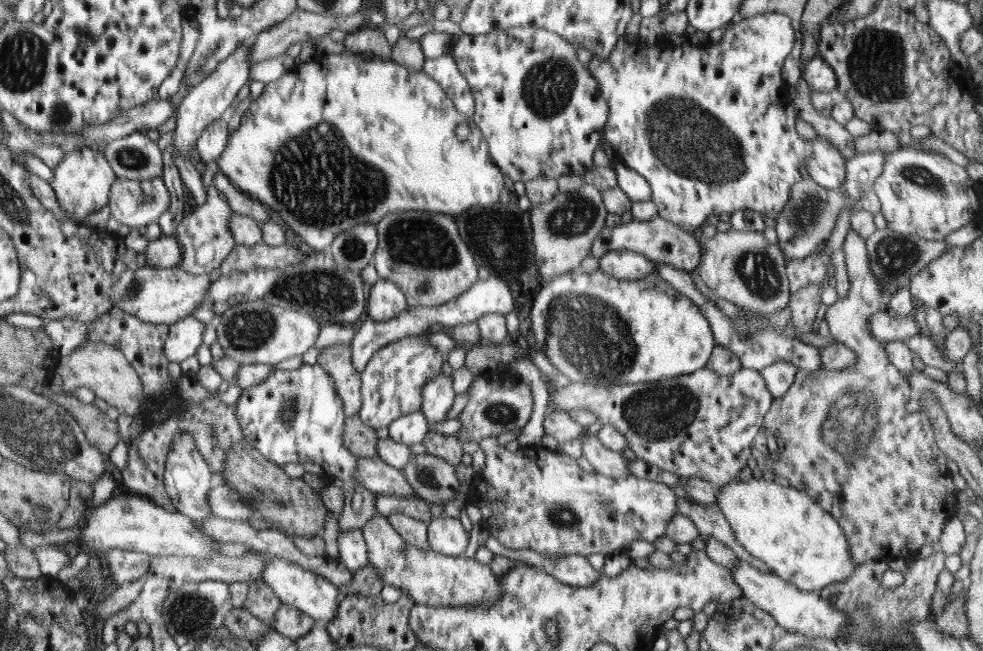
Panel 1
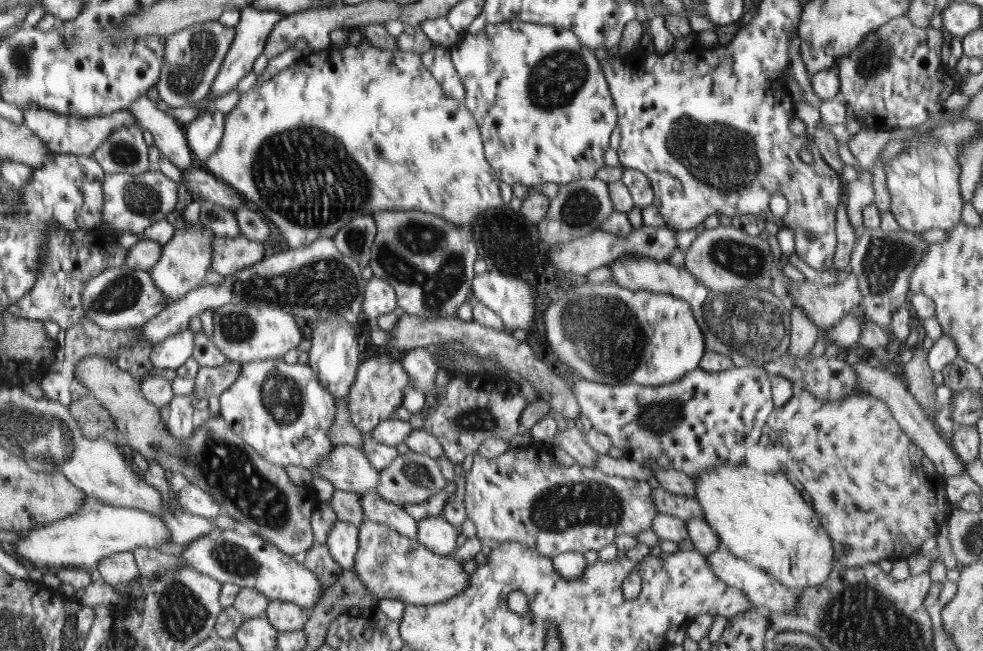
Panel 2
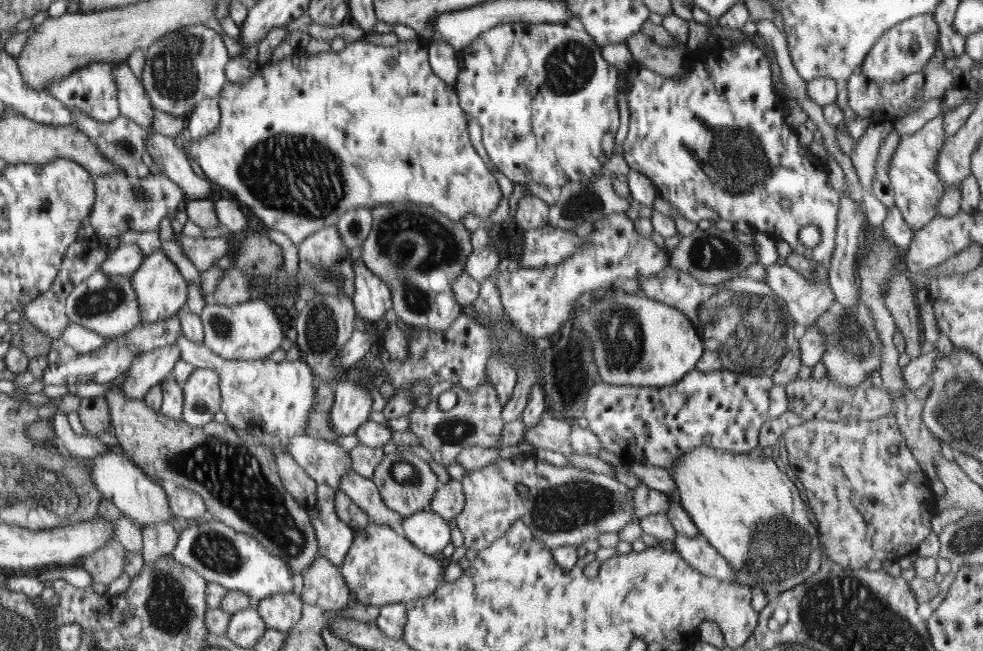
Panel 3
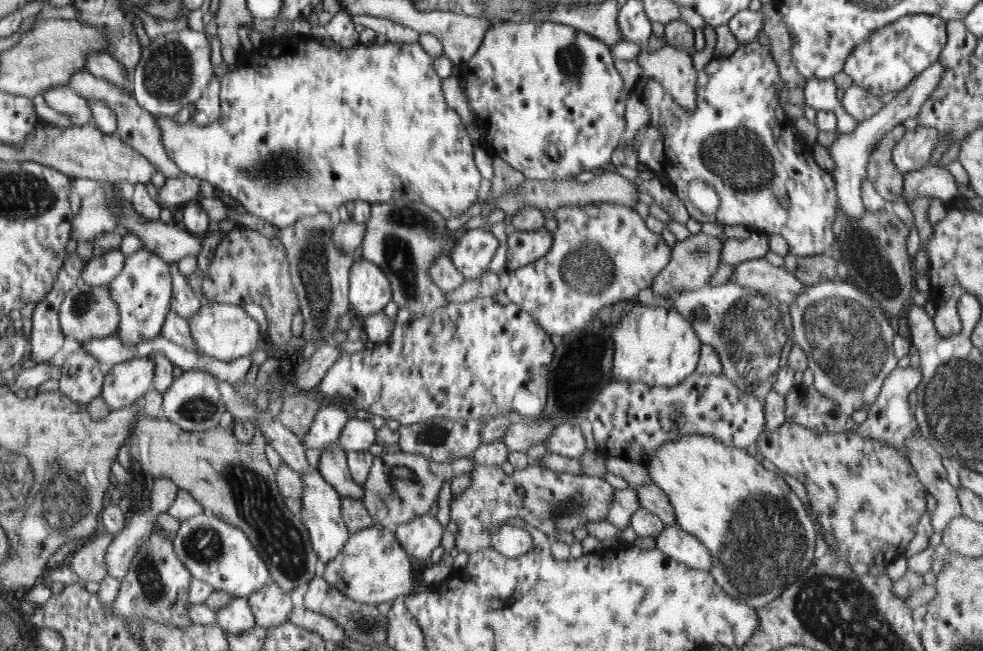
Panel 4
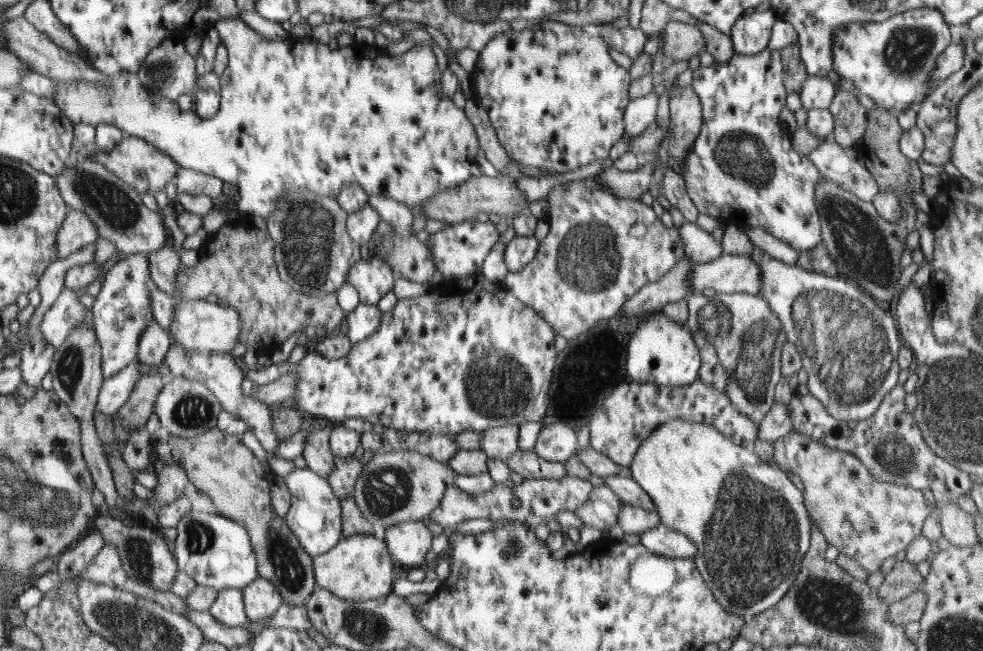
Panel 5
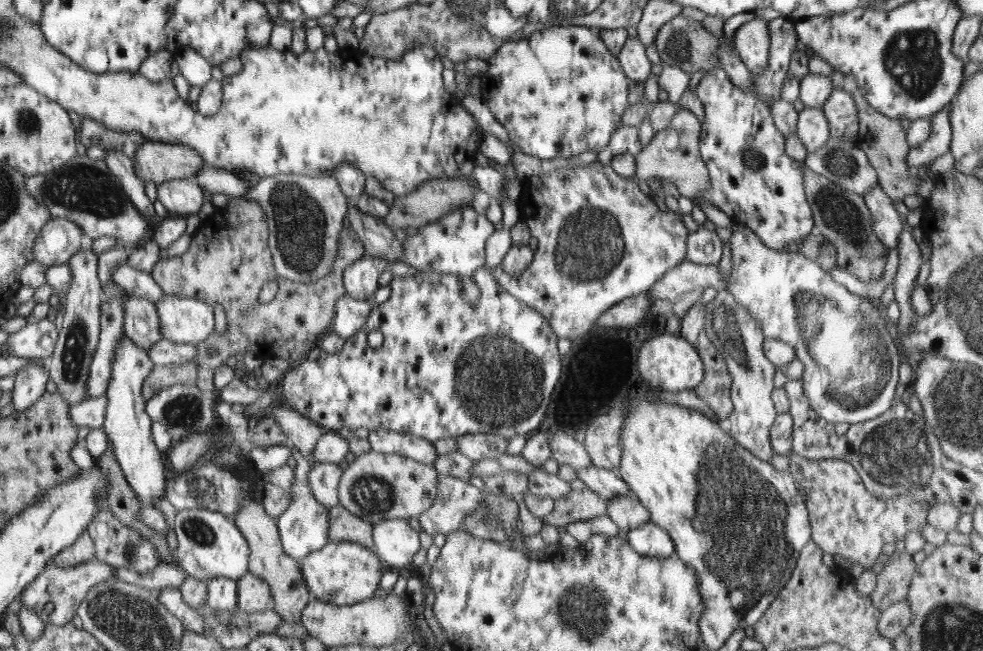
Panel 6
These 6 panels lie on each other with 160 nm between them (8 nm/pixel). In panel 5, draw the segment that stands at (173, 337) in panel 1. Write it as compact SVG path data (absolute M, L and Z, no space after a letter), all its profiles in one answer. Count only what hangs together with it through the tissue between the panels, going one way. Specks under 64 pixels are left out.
M138 362L130 363L122 371L103 379L95 410L113 416L127 404L130 393L140 379L141 366Z

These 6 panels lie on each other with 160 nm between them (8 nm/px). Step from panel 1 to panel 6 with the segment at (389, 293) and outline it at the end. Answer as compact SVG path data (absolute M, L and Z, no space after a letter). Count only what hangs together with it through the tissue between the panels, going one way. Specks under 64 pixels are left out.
M366 256L355 260L344 270L343 284L346 295L352 299L368 301L379 289L378 279L389 264L380 257Z

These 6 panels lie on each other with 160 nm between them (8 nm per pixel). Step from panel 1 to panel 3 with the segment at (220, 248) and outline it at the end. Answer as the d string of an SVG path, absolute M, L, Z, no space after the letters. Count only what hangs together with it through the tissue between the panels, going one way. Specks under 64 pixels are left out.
M162 248L152 254L145 255L140 269L130 276L132 288L137 294L138 308L140 308L140 324L148 326L160 320L166 320L187 305L188 286L183 273L176 268L176 263L167 257Z

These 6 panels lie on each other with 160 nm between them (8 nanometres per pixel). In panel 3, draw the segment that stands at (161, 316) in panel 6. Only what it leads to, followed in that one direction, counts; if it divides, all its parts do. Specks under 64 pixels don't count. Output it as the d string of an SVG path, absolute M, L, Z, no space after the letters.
M260 299L234 306L218 305L211 301L202 311L201 322L204 345L224 360L263 361L266 354L278 350L284 340L280 320L270 310L270 306Z

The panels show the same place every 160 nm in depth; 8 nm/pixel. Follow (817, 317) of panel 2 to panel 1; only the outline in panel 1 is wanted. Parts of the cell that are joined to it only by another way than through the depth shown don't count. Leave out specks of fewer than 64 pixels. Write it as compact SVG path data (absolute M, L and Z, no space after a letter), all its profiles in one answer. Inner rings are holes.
M850 228L843 242L843 251L850 288L846 298L828 306L824 319L834 339L854 351L858 361L852 368L842 371L832 371L829 367L822 367L814 372L797 369L792 386L784 396L771 401L770 411L763 422L764 428L776 432L782 442L788 442L790 448L782 448L782 456L766 458L764 462L758 462L757 466L764 464L766 470L774 470L776 478L786 478L791 486L804 490L828 511L841 524L849 542L852 562L858 566L872 561L872 558L884 558L890 554L896 559L914 556L924 544L936 546L943 526L954 516L958 506L958 490L953 483L952 473L946 467L947 454L941 451L936 442L928 414L912 414L906 410L910 384L903 373L888 360L884 341L876 340L868 327L868 319L886 307L883 304L882 286L870 270L865 240ZM857 444L864 446L860 448L862 454L858 454L850 462L846 462L846 458L836 452L850 452L852 445Z

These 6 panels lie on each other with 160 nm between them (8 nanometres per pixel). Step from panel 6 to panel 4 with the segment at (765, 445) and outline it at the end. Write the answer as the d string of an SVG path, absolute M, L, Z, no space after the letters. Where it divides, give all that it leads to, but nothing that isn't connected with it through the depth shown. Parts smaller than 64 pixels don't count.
M730 281L717 286L705 285L696 290L684 290L671 298L674 309L693 327L700 343L716 350L723 366L721 374L728 377L740 390L753 392L762 400L772 390L776 373L788 361L789 350L794 346L793 326L788 309L774 296L744 288Z

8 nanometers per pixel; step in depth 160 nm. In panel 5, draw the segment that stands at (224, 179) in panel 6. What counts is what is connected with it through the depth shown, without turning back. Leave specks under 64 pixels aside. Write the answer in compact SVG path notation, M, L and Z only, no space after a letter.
M180 167L176 175L176 192L178 194L200 194L214 200L222 197L222 182L219 178Z

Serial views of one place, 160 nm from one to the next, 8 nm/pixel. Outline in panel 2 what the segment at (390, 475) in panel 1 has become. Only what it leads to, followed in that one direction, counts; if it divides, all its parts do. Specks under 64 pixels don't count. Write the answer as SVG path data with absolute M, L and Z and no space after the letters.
M336 445L329 454L321 456L316 475L329 480L336 489L364 493L379 486L380 473L359 447Z

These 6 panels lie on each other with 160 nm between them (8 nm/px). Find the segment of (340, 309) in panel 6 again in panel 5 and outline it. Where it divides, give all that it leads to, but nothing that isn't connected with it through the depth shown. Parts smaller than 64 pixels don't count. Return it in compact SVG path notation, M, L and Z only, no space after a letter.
M358 304L352 313L346 314L348 322L347 338L350 342L360 343L376 333L380 325L381 311L376 305Z

